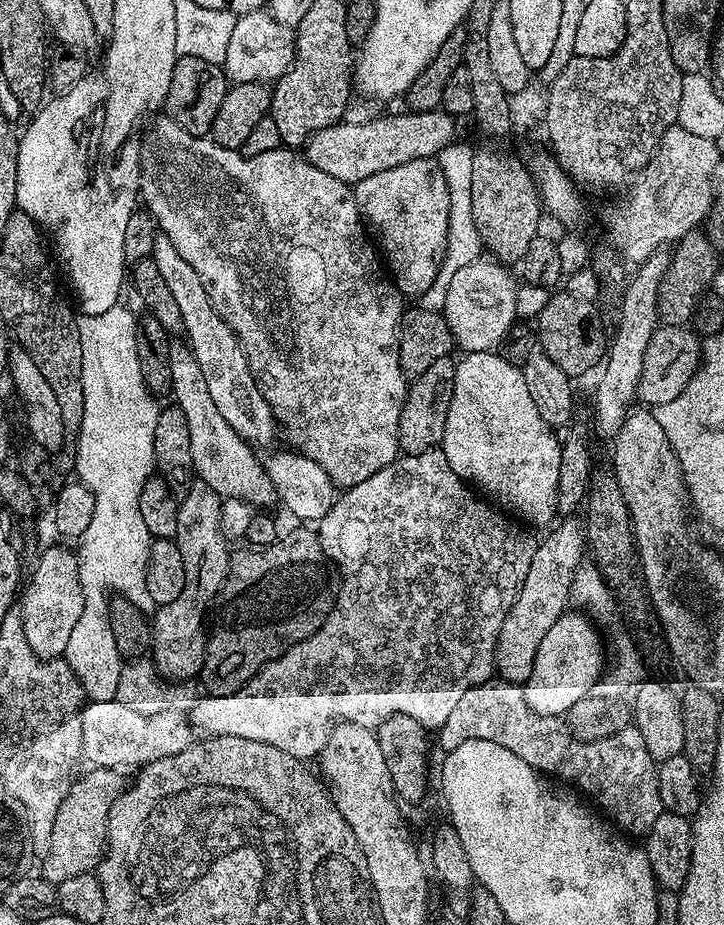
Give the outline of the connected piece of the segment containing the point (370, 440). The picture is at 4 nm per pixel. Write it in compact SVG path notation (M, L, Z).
M167 114L161 115L160 118L161 120L152 129L149 127L142 136L140 200L143 207L156 221L162 235L174 242L174 250L178 250L178 254L182 254L182 258L186 258L186 262L194 266L194 271L198 278L202 278L218 314L239 338L250 362L250 370L256 375L256 384L262 390L283 435L284 432L288 435L288 440L292 443L289 445L302 455L314 458L314 462L318 462L318 466L322 466L326 474L330 474L333 484L344 490L353 488L355 484L360 484L397 459L401 451L400 407L408 396L410 383L400 365L398 343L400 318L404 315L406 304L400 289L386 275L377 245L370 239L366 225L360 219L355 191L346 182L334 178L334 174L318 170L318 166L311 164L301 153L299 156L296 153L299 151L291 147L281 146L266 150L266 154L246 156L243 151L216 144L208 136L195 136L190 134L190 130L182 130L182 126L178 126L178 122L174 122Z

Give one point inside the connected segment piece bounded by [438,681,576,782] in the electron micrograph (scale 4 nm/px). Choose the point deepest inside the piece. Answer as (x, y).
(498, 713)

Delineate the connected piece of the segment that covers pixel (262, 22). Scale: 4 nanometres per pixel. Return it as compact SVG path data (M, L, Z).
M271 11L246 12L237 15L234 34L231 35L230 46L226 46L226 58L222 67L232 84L258 82L271 85L282 74L286 74L294 62L295 53L296 37L293 29L282 26L282 22L272 17Z

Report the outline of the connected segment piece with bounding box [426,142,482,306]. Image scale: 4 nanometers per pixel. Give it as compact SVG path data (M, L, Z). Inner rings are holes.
M453 142L447 148L443 148L438 157L440 169L444 172L446 184L450 190L450 226L448 227L448 246L444 250L444 261L440 263L440 272L436 275L436 281L426 294L427 299L433 305L443 305L446 298L446 290L450 286L450 278L462 266L475 260L482 252L482 241L478 234L478 226L474 222L474 201L470 198L470 178L474 174L473 145Z

